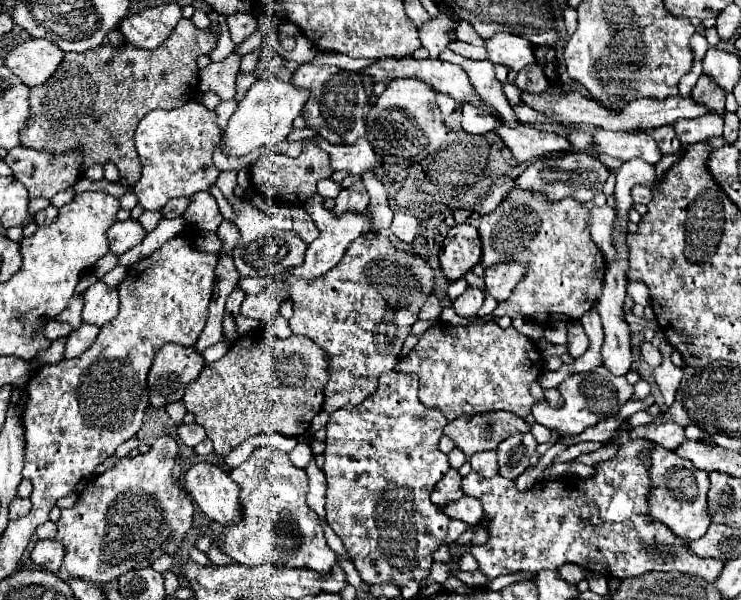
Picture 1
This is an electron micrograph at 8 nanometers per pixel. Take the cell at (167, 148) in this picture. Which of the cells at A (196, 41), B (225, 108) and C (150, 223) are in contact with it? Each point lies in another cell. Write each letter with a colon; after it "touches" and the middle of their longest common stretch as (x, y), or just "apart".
A: touches (136, 128)
B: touches (217, 122)
C: touches (152, 210)

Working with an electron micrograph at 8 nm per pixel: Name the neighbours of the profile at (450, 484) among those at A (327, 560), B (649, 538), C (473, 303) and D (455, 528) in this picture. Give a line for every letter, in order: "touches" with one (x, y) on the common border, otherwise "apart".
A: apart
B: touches (460, 487)
C: apart
D: apart

